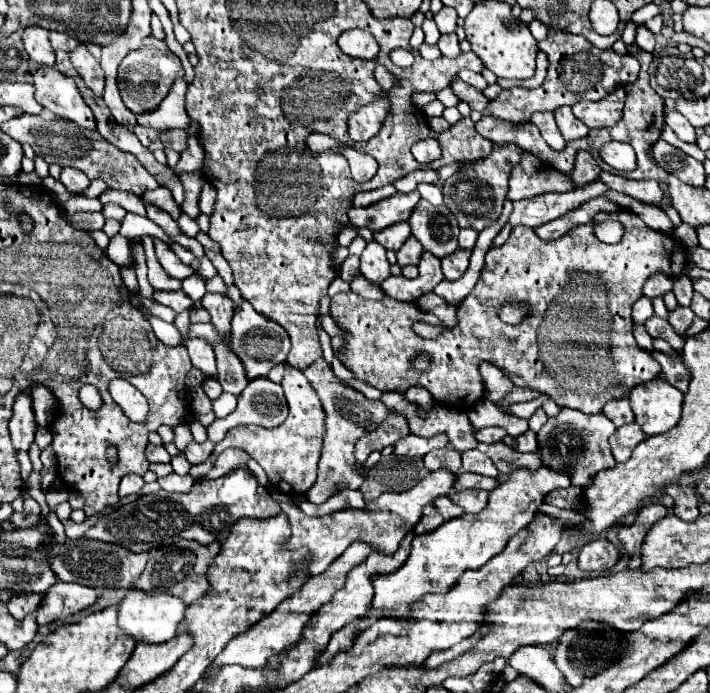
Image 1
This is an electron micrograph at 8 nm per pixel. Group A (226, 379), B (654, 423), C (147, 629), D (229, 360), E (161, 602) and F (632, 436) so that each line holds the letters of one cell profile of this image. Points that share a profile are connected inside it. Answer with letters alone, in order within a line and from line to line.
A D
B
C E
F

